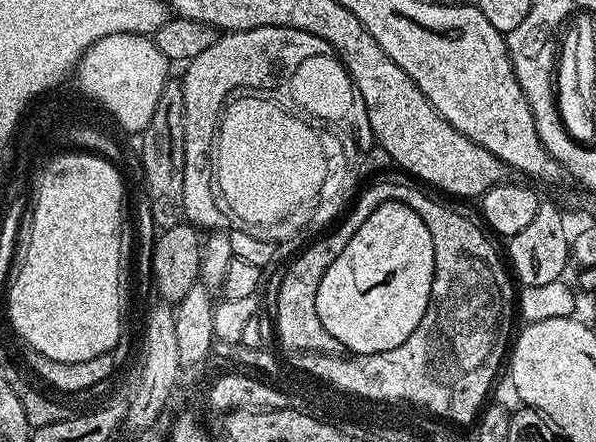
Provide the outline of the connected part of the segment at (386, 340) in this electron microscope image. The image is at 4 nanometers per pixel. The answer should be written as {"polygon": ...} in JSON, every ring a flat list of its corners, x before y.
{"polygon":[[403,203,379,205,319,281,315,307,327,333,355,355,379,354,403,345,425,316,436,252,431,233,415,209]]}

